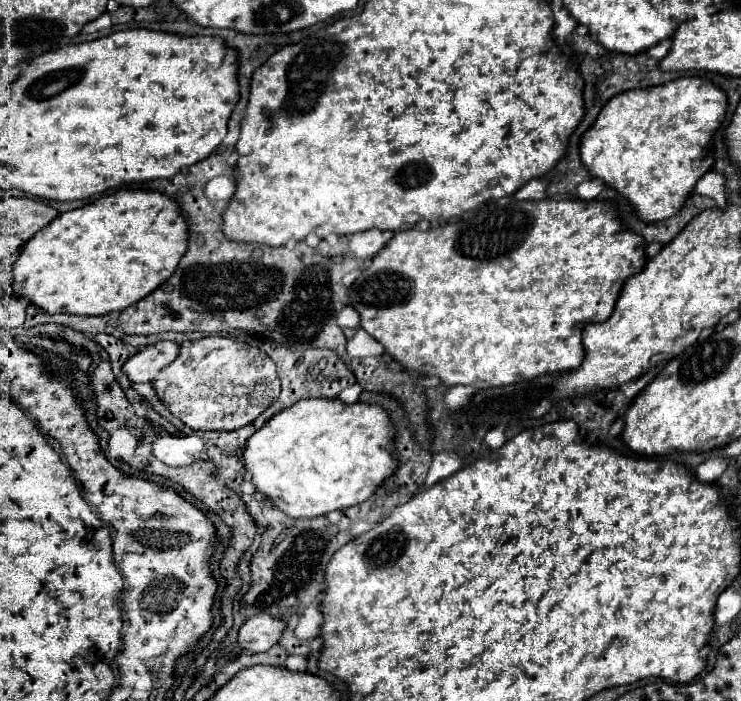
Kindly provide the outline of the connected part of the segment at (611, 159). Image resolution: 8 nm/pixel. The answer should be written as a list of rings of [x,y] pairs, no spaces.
[[[681,77],[661,87],[621,93],[601,109],[595,123],[583,133],[579,143],[581,163],[591,177],[601,179],[607,187],[625,197],[641,221],[661,221],[681,209],[695,183],[713,165],[709,146],[714,141],[715,129],[725,117],[725,109],[725,93],[701,77]]]

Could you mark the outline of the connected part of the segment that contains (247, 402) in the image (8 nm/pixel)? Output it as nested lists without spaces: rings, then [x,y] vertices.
[[[231,337],[183,341],[179,345],[177,359],[151,383],[171,415],[179,417],[195,431],[241,429],[259,417],[273,401],[277,401],[281,393],[275,363],[259,347]]]

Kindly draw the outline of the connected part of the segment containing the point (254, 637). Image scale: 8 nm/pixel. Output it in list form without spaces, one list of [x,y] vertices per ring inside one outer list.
[[[263,613],[249,617],[237,635],[237,643],[247,653],[263,653],[271,649],[285,629],[285,621],[277,621],[275,617],[265,617]]]

